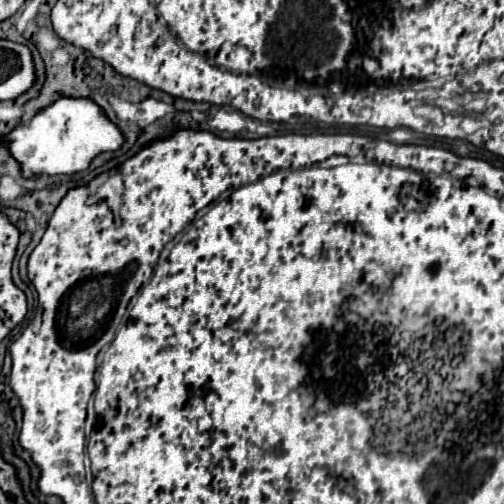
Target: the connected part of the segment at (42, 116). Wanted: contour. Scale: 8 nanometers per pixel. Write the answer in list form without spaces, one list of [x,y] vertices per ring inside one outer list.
[[[58,99],[50,107],[46,107],[42,113],[38,113],[32,121],[18,125],[8,137],[8,147],[12,155],[22,163],[22,173],[24,177],[48,173],[48,175],[72,175],[78,171],[84,171],[88,163],[102,151],[116,151],[122,145],[122,135],[116,129],[112,121],[108,121],[102,113],[100,107],[96,107],[88,99]]]

